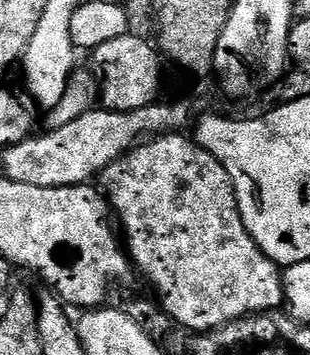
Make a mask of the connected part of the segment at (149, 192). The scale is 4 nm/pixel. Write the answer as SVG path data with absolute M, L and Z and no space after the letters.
M175 131L147 140L100 174L101 188L124 234L124 248L133 268L137 272L139 269L154 284L162 312L172 318L175 326L190 329L186 331L207 333L209 329L219 329L242 317L251 317L253 313L281 310L284 305L283 270L264 255L244 227L228 171L224 171L212 154L201 149L197 141L182 135Z

